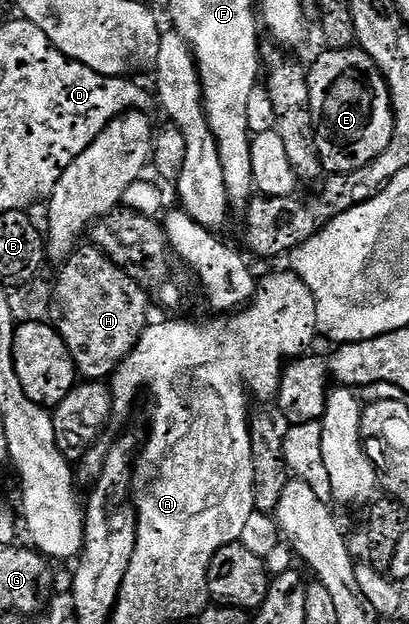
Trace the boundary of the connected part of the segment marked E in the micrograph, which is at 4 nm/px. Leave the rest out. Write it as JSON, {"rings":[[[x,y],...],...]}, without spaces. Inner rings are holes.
{"rings":[[[359,47],[345,50],[326,48],[307,69],[309,79],[309,110],[315,127],[315,147],[319,147],[319,159],[326,174],[350,173],[367,163],[371,163],[391,143],[393,134],[393,100],[389,98],[389,88],[385,77],[375,67],[371,55]]]}

